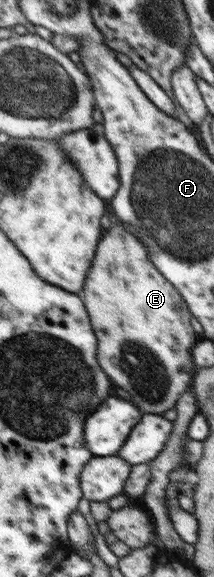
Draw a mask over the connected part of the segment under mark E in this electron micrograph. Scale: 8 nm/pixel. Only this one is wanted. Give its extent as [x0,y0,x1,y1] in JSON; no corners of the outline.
[81,214,196,415]

